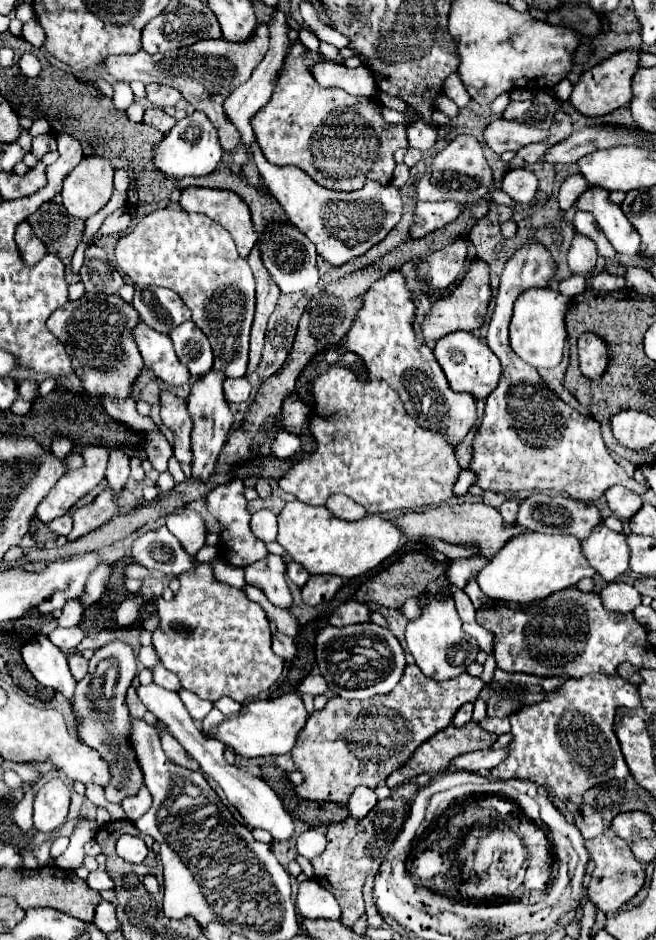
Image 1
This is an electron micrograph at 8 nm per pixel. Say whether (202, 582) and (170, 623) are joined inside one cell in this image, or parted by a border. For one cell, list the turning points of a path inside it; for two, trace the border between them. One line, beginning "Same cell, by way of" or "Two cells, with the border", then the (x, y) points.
Same cell, by way of (185, 601)

